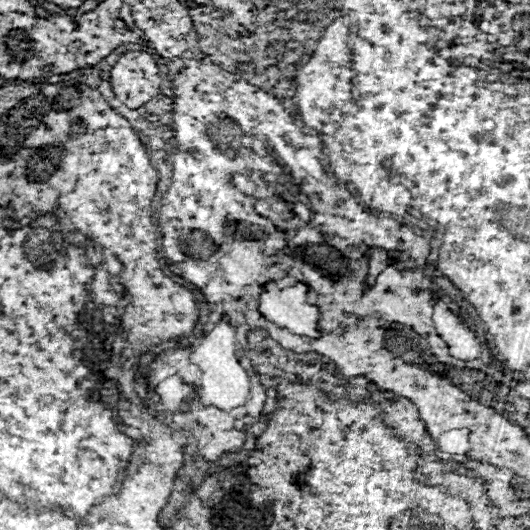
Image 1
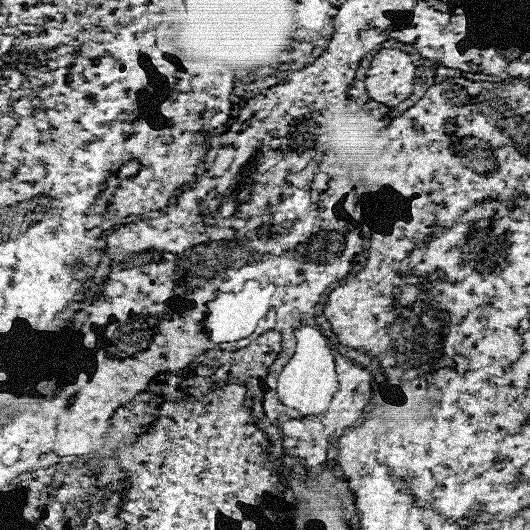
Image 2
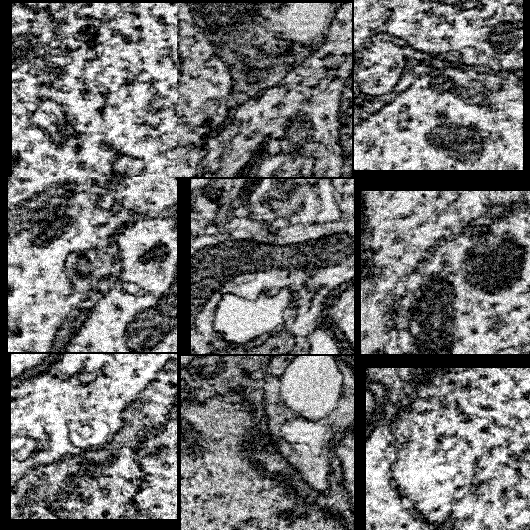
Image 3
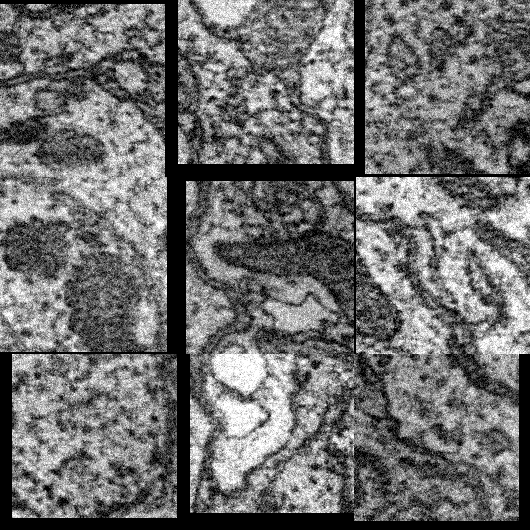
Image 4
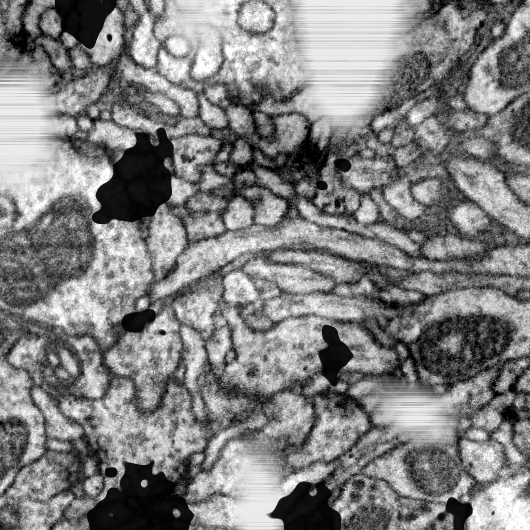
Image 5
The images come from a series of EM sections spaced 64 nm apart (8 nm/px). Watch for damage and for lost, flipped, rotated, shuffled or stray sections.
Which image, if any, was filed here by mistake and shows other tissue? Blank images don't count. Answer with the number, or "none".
5

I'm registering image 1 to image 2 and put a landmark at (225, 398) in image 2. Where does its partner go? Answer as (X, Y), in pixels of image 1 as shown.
(304, 398)

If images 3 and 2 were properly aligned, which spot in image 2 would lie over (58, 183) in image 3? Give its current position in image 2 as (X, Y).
(51, 185)

